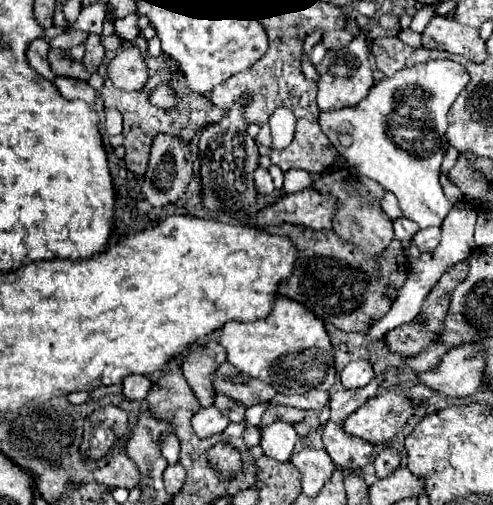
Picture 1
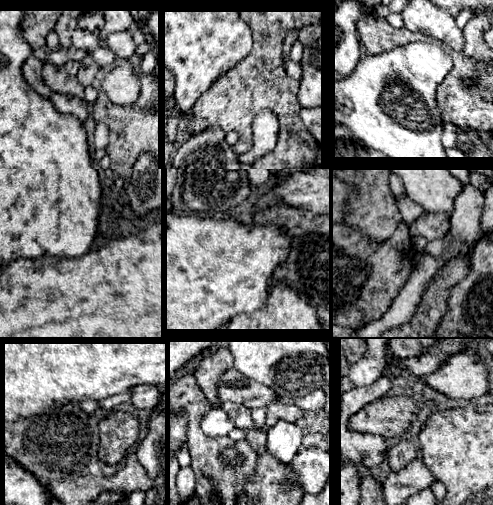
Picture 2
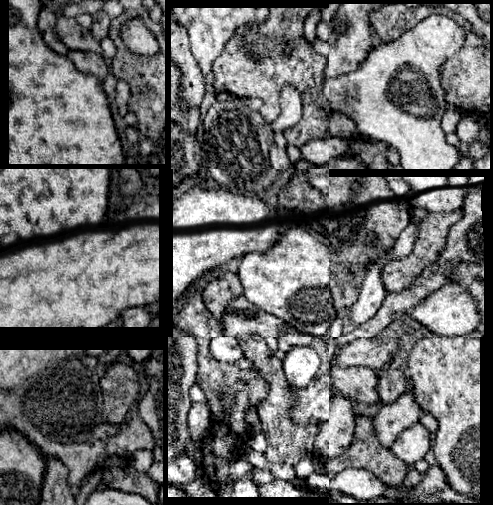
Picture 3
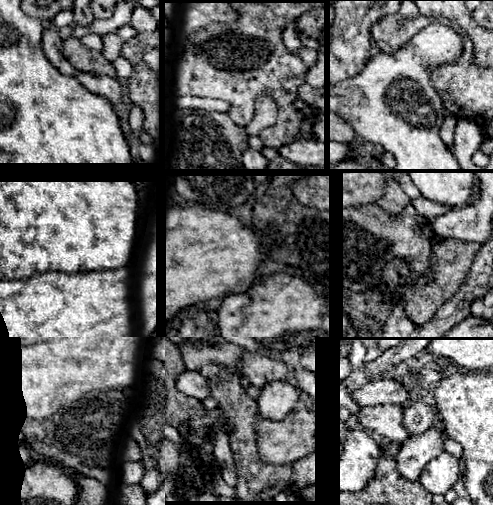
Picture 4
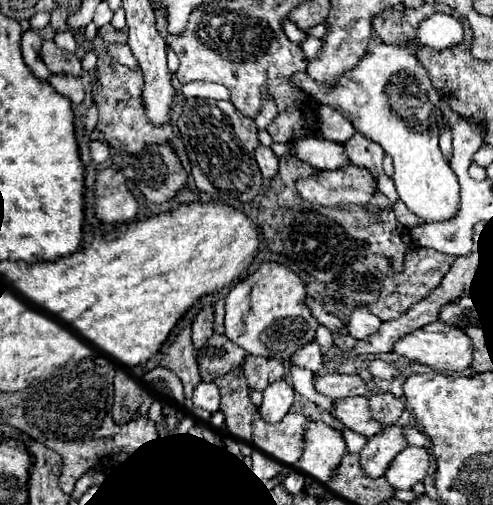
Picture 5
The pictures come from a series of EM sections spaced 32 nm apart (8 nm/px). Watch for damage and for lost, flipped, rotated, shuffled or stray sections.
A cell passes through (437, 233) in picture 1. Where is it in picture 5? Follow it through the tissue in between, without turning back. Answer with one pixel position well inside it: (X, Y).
(403, 214)

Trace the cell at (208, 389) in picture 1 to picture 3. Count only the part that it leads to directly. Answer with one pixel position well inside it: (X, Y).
(218, 293)

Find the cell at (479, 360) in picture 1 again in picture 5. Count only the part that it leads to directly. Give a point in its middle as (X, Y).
(442, 346)

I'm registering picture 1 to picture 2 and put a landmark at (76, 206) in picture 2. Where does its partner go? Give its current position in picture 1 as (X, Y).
(84, 207)

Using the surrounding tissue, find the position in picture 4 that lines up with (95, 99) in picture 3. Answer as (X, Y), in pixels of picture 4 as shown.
(106, 117)

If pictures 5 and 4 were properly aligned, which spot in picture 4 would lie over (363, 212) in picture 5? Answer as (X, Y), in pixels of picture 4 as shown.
(381, 208)

